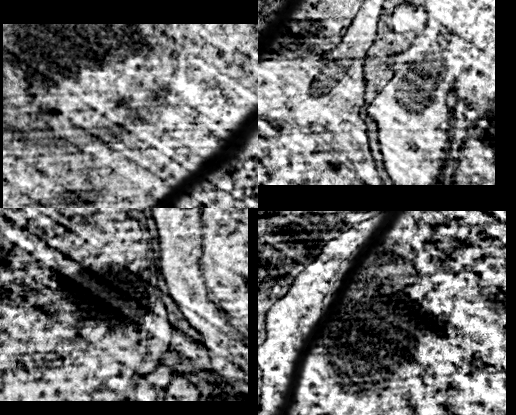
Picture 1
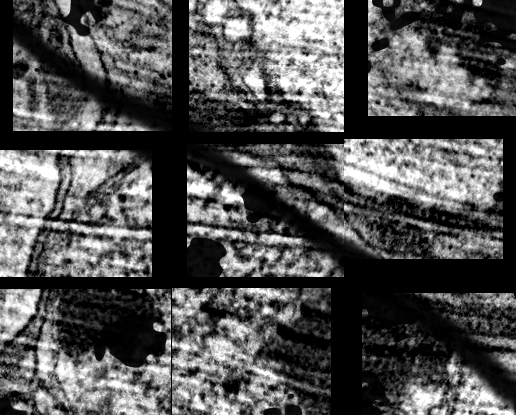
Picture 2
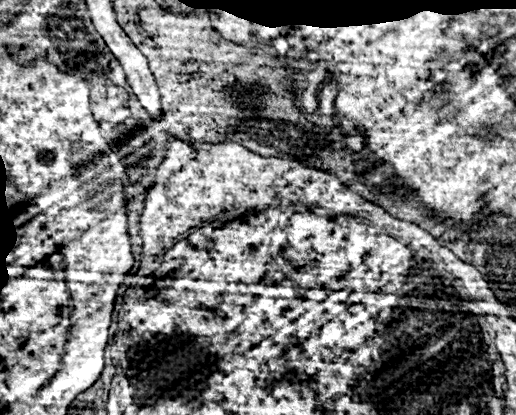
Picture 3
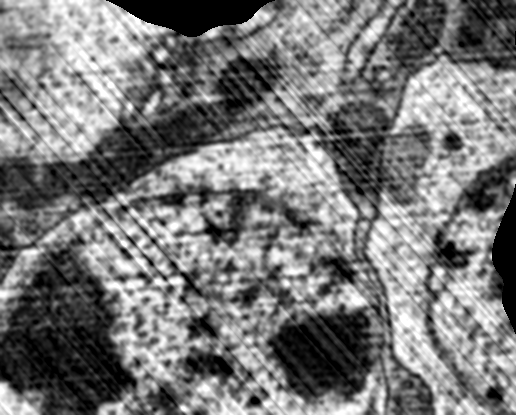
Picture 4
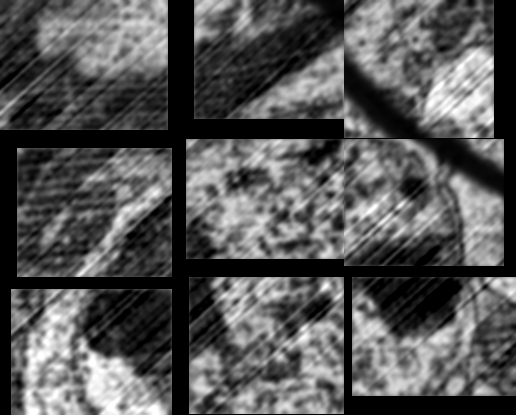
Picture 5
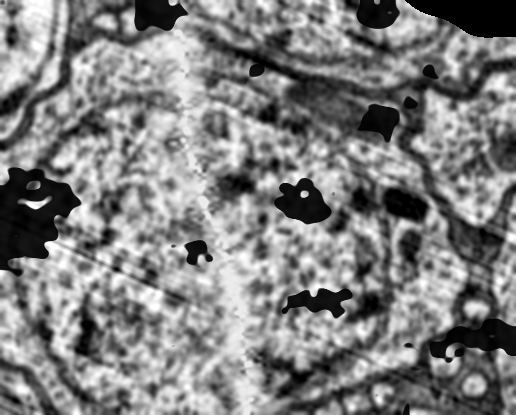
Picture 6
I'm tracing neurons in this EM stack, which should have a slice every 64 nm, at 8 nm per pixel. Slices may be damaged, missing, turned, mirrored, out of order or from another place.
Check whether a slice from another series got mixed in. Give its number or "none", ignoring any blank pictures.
6

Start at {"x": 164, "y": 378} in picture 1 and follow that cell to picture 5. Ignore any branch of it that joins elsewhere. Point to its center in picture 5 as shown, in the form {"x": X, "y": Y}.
{"x": 455, "y": 388}

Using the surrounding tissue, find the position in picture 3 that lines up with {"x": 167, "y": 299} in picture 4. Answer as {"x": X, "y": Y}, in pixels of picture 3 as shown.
{"x": 327, "y": 314}

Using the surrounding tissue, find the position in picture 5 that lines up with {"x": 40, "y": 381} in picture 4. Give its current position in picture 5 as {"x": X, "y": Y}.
{"x": 128, "y": 346}

